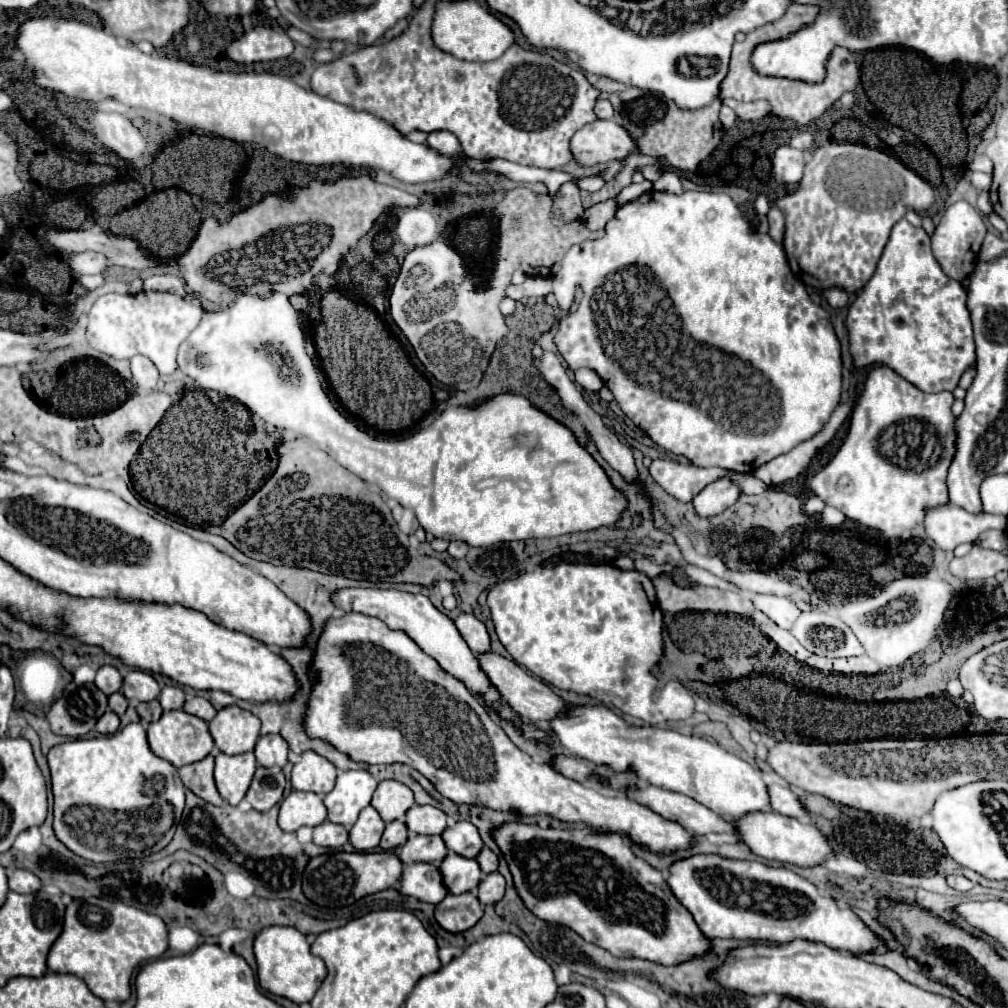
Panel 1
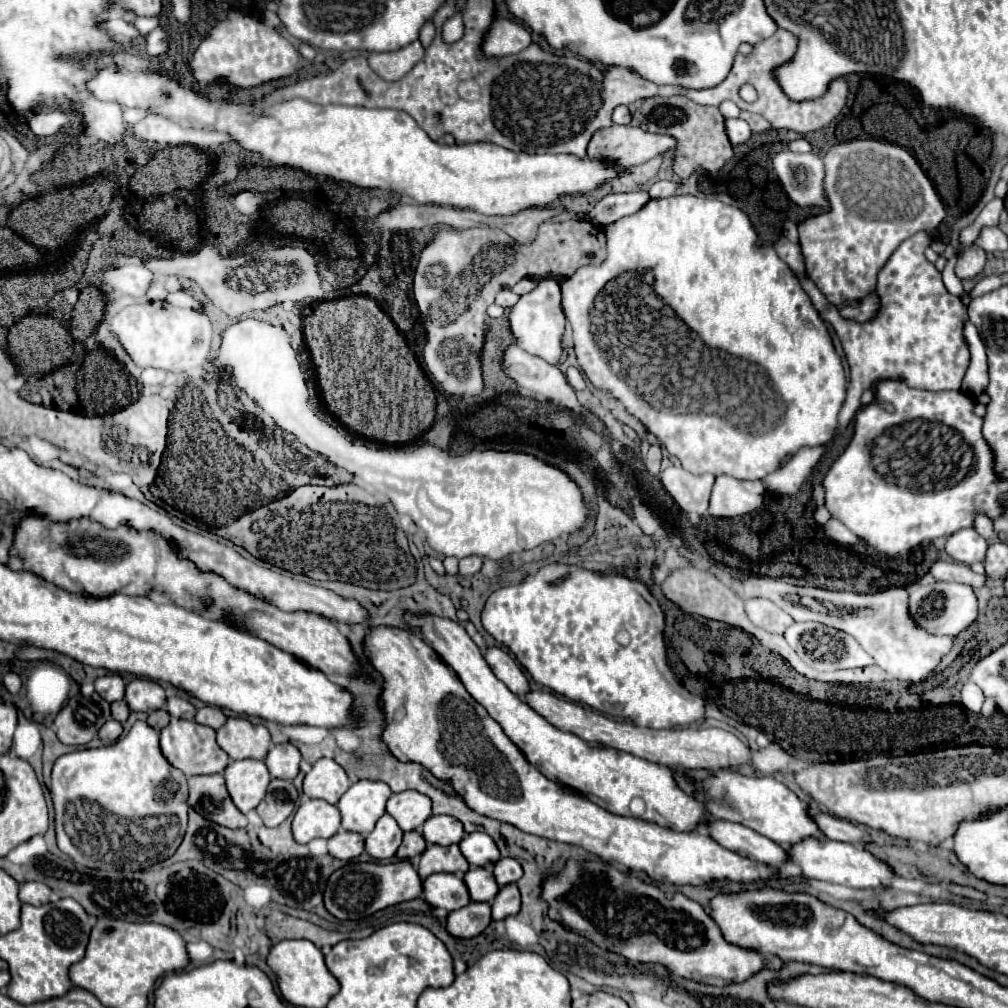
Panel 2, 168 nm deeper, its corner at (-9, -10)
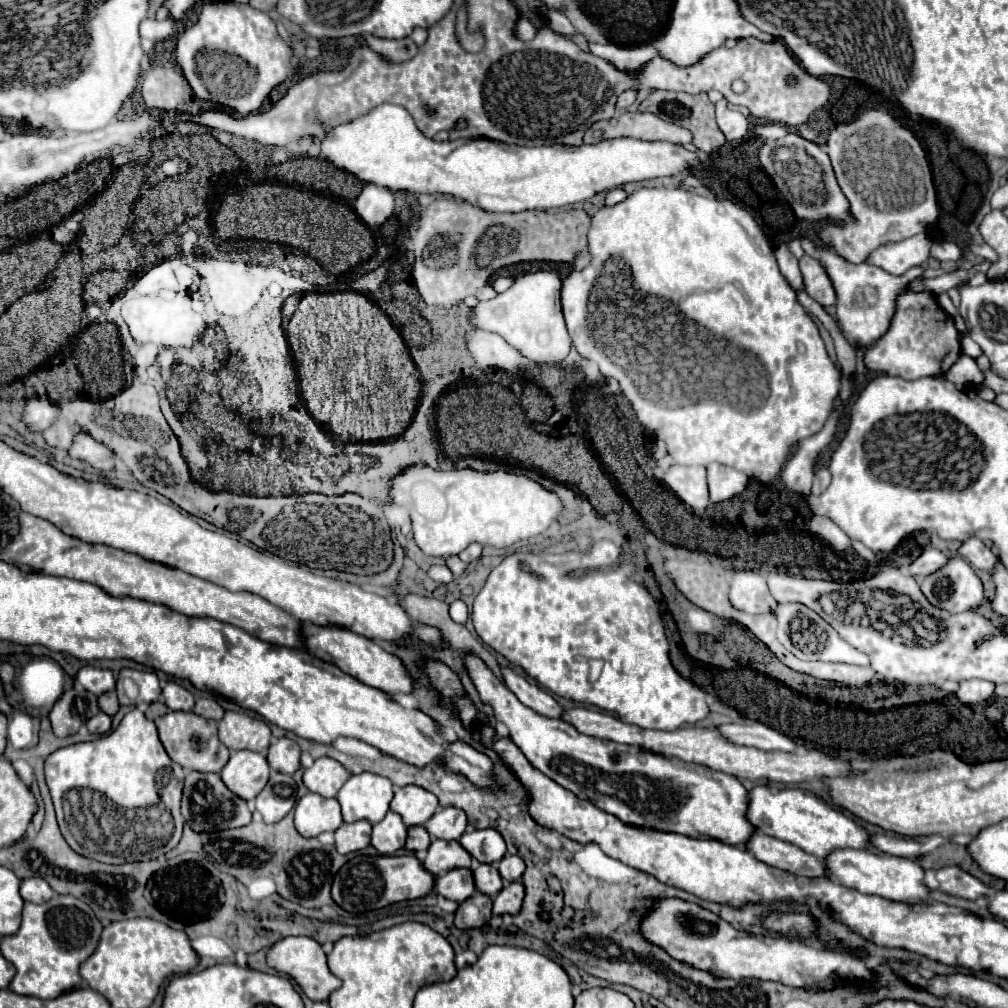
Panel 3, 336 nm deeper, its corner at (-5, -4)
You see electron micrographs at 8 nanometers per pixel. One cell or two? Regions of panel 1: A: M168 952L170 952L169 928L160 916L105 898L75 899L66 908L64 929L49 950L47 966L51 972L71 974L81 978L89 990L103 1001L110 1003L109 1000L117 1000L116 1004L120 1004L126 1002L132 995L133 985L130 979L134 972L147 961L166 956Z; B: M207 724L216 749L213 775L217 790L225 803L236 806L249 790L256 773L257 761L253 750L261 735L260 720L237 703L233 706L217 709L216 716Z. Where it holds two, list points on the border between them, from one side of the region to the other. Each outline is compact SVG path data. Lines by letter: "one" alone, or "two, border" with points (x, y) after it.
A: one
B: two, border (252, 751), (235, 755), (224, 753), (221, 750), (216, 752)

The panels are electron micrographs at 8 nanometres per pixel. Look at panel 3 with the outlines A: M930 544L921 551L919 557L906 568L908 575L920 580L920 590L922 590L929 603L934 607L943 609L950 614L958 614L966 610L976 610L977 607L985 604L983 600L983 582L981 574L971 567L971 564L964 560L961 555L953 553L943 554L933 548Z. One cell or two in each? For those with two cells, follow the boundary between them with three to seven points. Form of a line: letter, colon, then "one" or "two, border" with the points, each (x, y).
A: two, border (949, 554), (947, 561), (942, 567), (920, 578)

